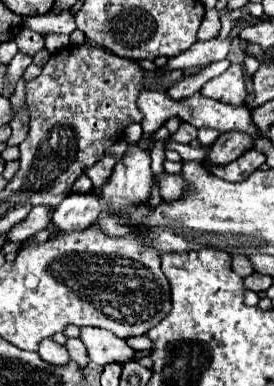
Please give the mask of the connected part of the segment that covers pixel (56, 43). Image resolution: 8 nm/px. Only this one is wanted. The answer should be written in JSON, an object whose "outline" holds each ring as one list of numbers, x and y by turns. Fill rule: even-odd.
{"outline":[[47,33,44,34,45,46,47,46,48,51,53,54,59,52,61,48,65,48,69,44,69,36,63,36,63,34]]}

